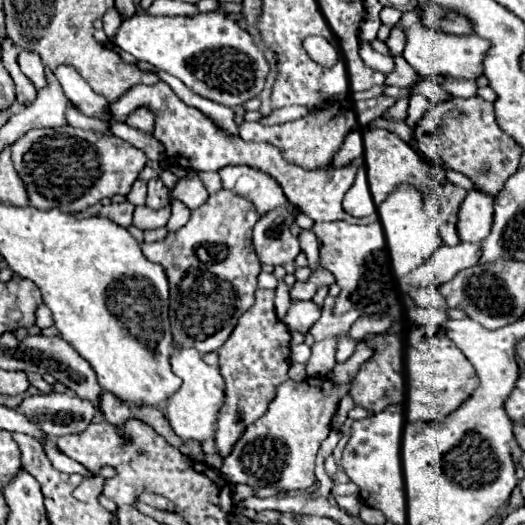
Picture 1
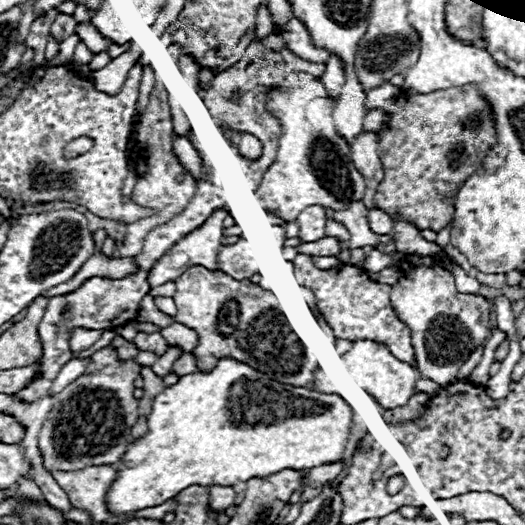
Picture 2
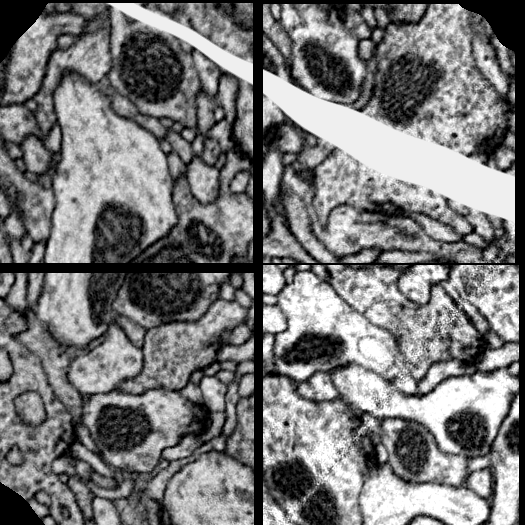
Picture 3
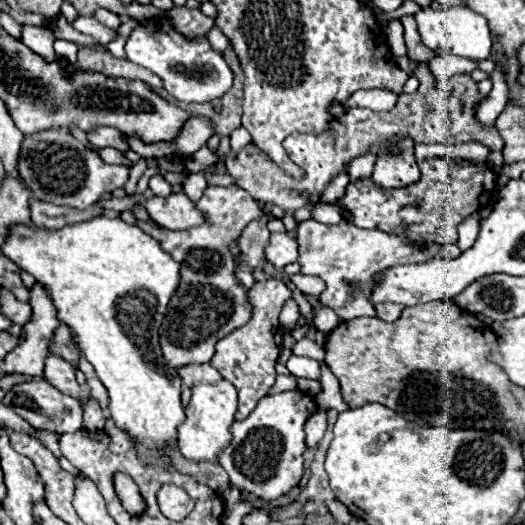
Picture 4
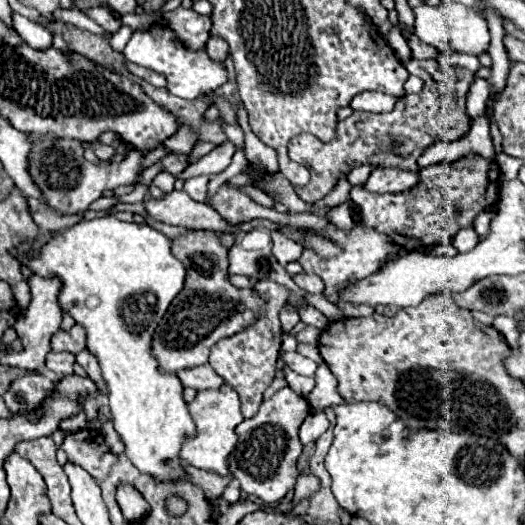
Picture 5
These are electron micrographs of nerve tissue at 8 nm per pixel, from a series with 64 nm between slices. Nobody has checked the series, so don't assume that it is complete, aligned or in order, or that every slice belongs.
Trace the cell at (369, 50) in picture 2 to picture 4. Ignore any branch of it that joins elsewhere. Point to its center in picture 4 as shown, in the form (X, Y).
(500, 297)

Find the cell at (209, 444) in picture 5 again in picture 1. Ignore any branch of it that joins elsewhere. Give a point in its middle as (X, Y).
(192, 410)

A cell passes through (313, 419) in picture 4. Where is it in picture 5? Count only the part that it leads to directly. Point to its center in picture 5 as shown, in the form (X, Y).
(314, 426)

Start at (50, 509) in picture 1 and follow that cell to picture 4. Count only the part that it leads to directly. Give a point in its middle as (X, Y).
(60, 487)

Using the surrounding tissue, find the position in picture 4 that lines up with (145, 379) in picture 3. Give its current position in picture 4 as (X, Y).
(242, 399)

